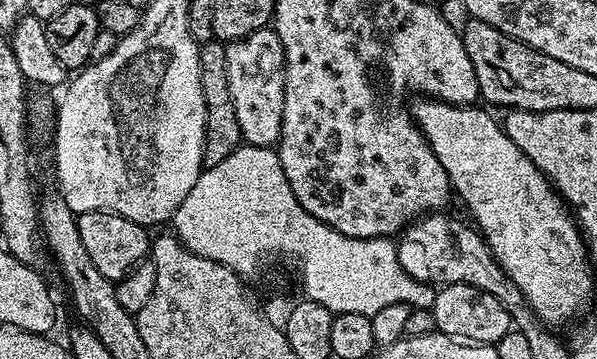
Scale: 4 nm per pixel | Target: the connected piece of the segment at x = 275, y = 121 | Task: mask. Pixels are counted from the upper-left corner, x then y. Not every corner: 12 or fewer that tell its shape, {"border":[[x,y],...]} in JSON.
{"border":[[271,26],[226,46],[249,147],[282,133],[284,50]]}

